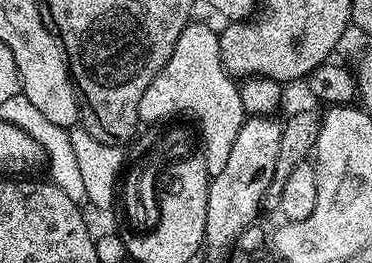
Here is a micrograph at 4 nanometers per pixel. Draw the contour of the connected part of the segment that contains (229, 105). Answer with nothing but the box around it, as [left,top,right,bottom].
[139,23,247,177]

